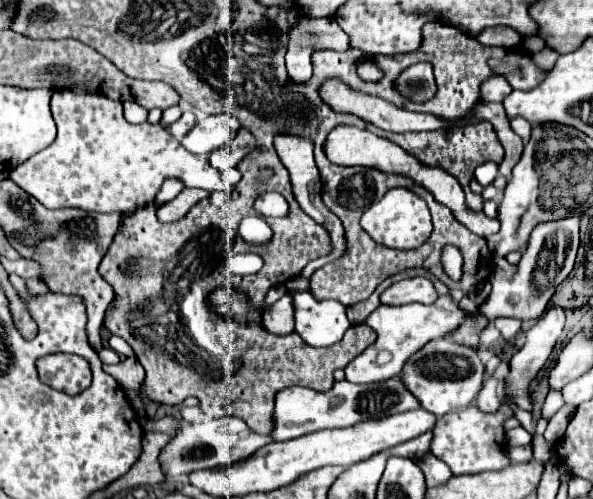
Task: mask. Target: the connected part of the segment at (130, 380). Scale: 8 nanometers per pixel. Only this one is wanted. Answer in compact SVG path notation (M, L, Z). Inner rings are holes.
M135 356L127 358L125 362L119 362L115 366L105 364L103 370L107 374L111 374L119 382L119 386L123 386L123 388L139 388L141 380L145 376L145 372L143 372L143 368L141 368L141 364L137 362Z

